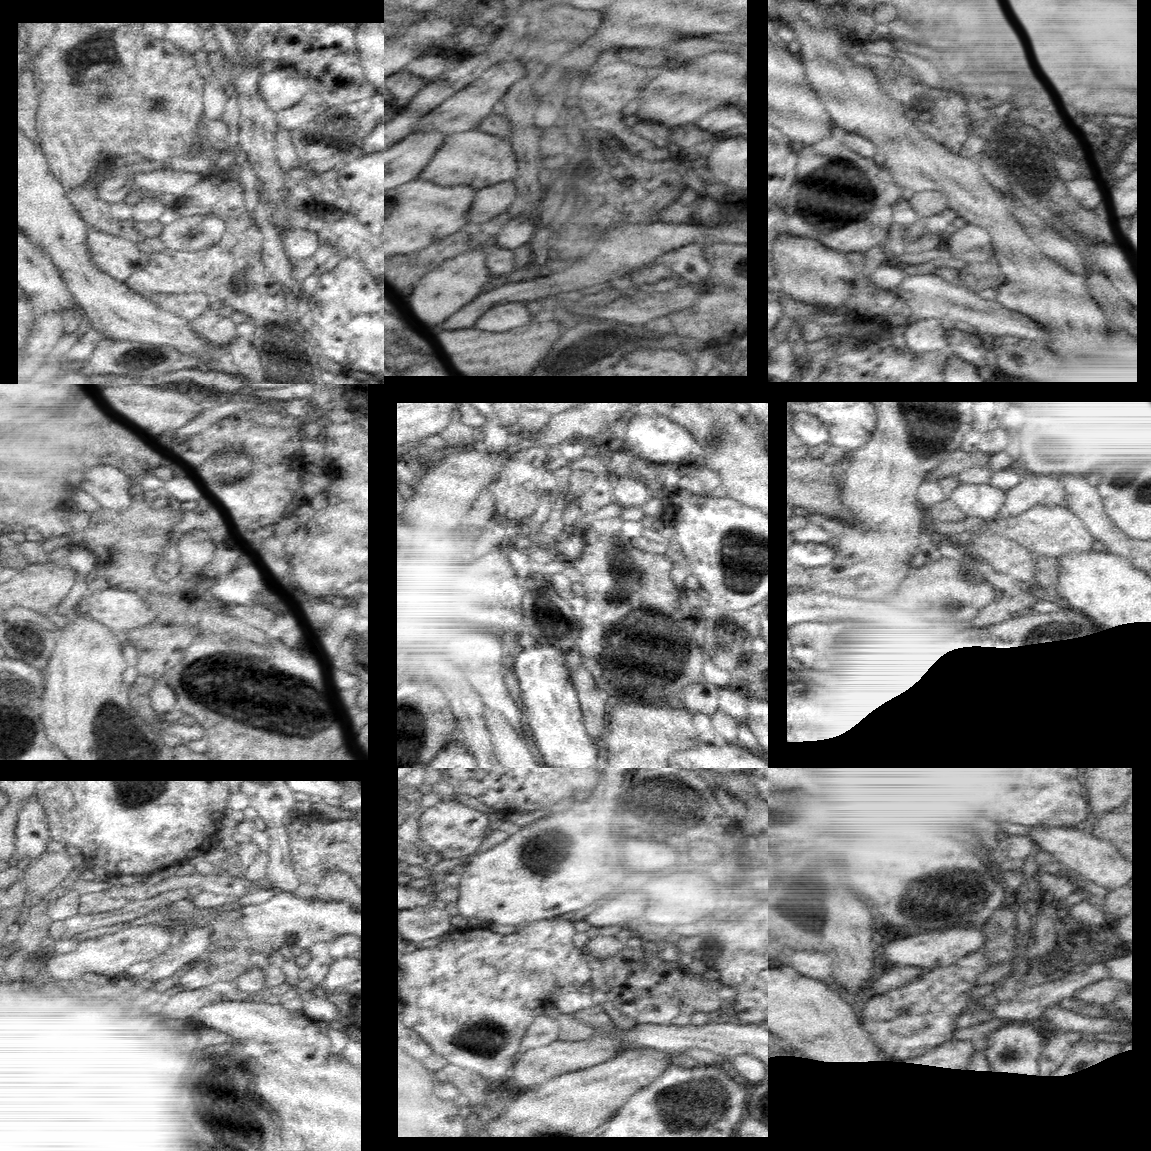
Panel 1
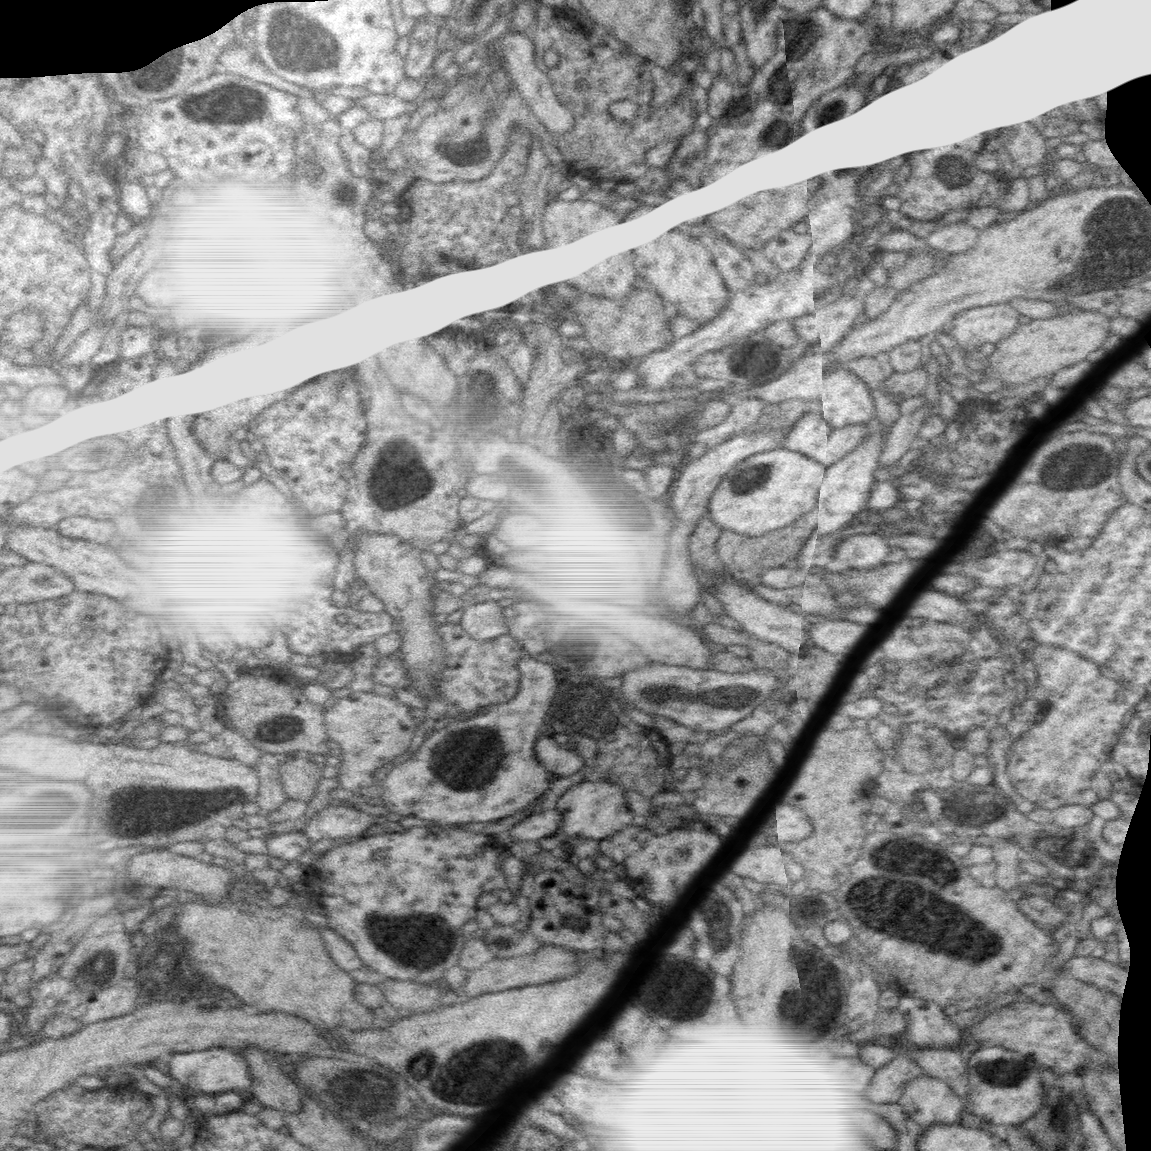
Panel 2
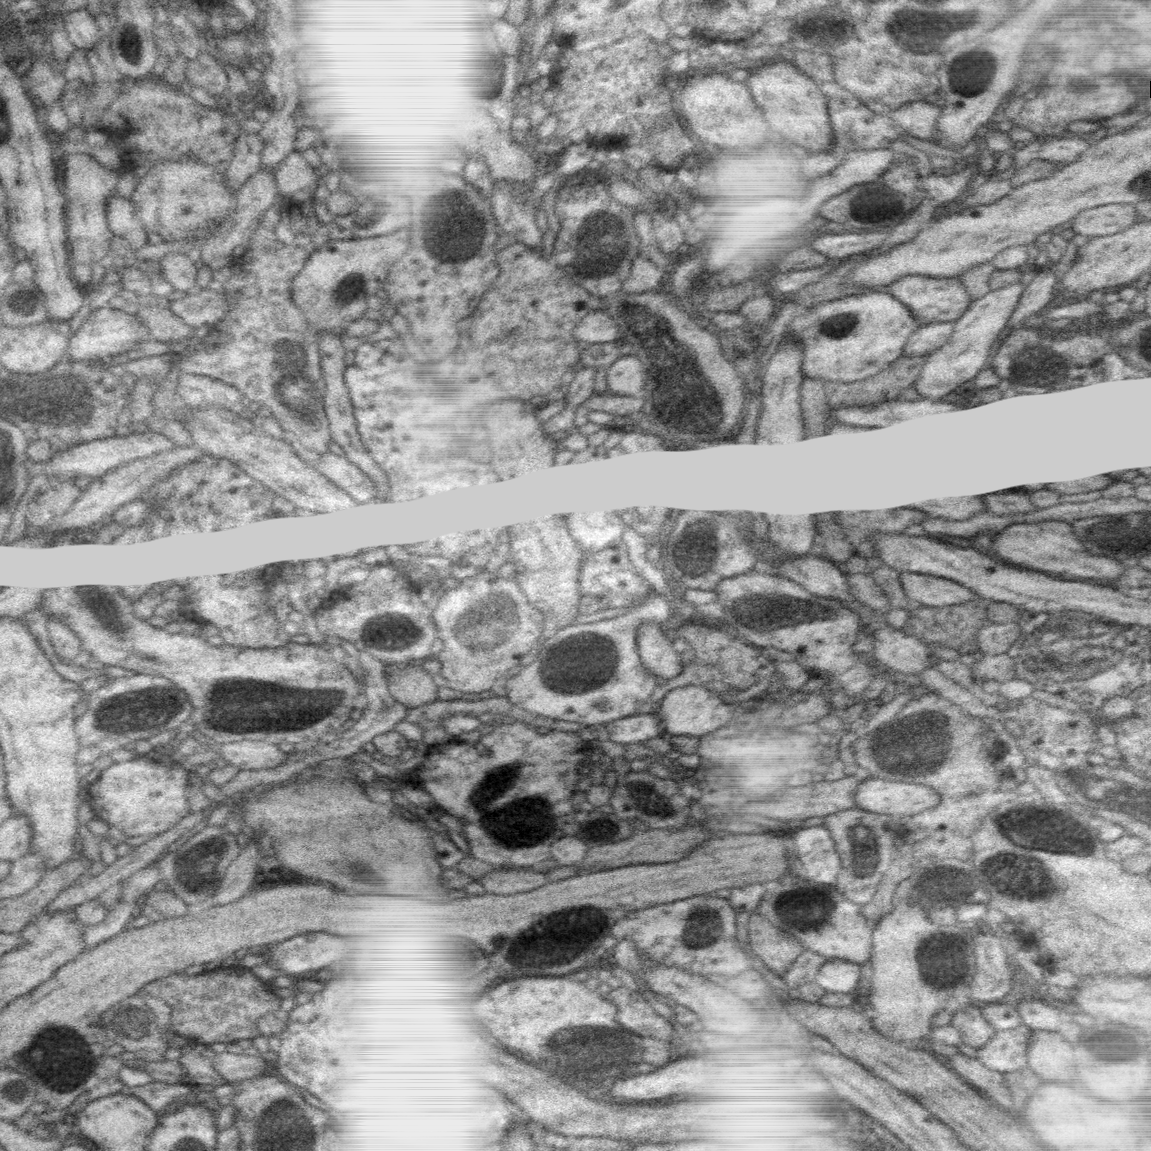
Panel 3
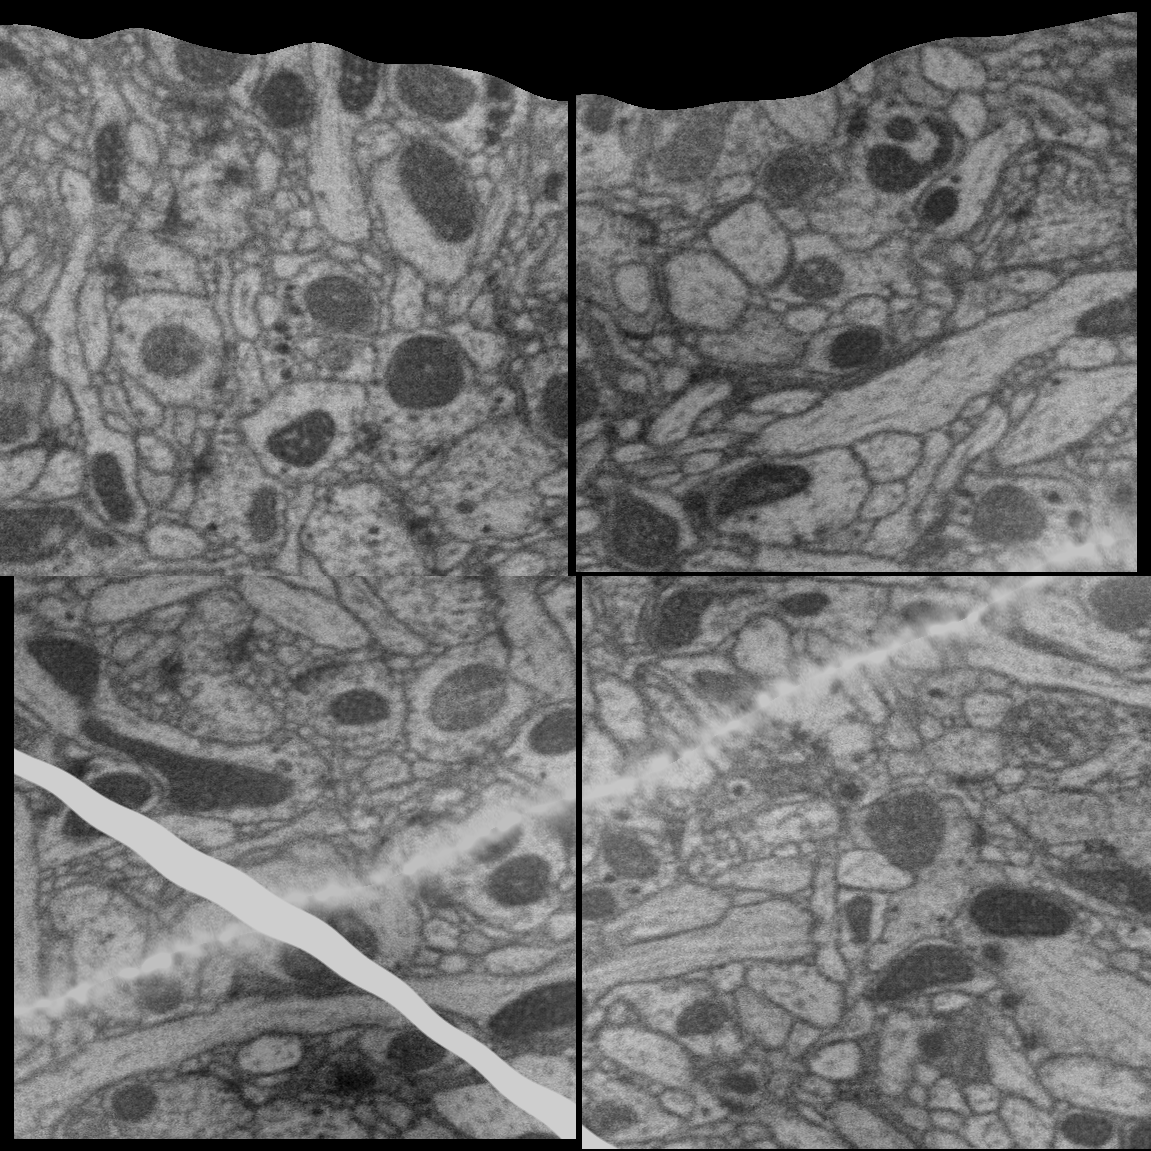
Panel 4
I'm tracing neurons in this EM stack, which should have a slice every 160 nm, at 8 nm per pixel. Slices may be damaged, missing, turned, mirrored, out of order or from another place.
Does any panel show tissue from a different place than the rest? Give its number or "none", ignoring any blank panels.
none

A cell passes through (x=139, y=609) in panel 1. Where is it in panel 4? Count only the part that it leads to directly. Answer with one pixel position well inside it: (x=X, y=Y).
(x=860, y=870)

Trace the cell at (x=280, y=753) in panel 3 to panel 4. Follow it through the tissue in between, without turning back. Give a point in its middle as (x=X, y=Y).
(x=211, y=833)

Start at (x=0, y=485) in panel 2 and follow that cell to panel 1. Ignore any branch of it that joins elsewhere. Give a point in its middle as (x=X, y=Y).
(x=111, y=253)

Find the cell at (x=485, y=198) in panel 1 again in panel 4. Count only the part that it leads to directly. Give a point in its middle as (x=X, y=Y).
(x=885, y=499)

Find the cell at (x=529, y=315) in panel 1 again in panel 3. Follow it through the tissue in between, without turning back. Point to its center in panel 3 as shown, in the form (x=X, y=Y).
(x=953, y=502)

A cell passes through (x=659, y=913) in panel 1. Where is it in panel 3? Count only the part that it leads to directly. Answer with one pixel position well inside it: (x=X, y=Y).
(x=693, y=712)

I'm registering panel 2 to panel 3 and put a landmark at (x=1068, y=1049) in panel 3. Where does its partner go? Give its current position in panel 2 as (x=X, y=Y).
(x=936, y=1073)

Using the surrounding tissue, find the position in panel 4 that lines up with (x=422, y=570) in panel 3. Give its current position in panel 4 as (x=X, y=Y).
(x=406, y=653)

